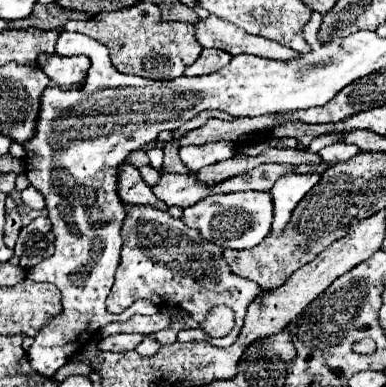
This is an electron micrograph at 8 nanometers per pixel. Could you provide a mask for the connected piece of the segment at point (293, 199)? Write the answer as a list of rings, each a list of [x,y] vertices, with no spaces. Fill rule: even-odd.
[[[289,173],[287,177],[281,177],[281,181],[277,181],[271,187],[273,205],[275,205],[275,217],[273,217],[273,229],[271,229],[273,237],[279,237],[283,233],[293,209],[317,181],[319,181],[319,175],[315,173],[313,175]]]

